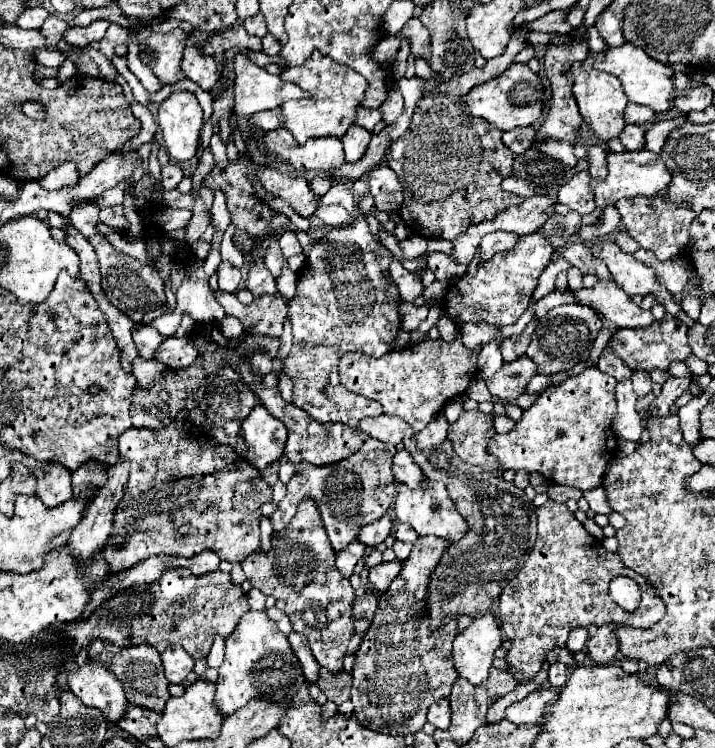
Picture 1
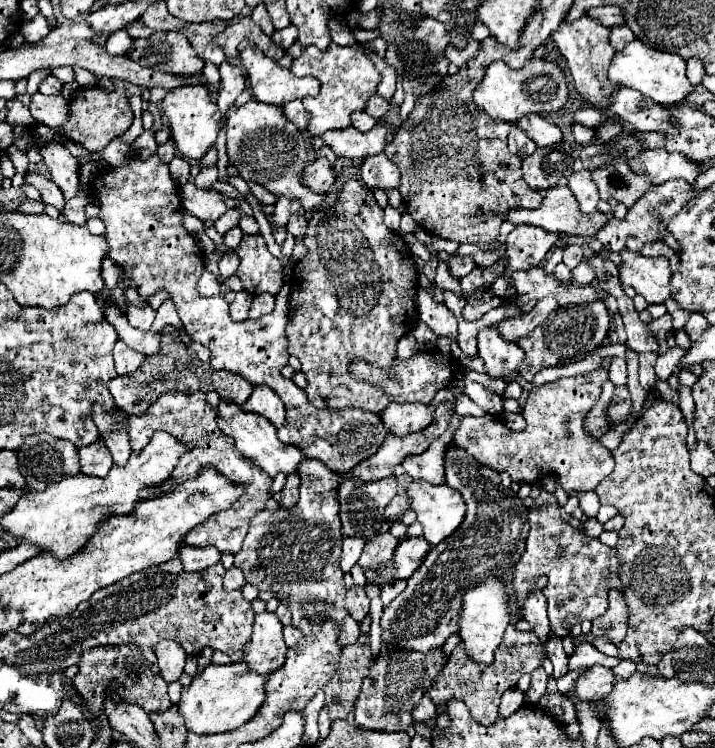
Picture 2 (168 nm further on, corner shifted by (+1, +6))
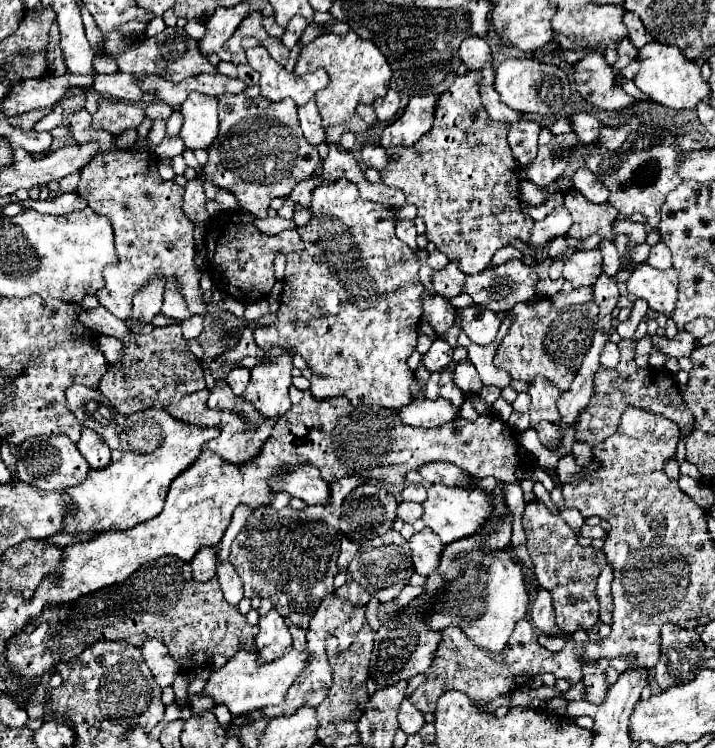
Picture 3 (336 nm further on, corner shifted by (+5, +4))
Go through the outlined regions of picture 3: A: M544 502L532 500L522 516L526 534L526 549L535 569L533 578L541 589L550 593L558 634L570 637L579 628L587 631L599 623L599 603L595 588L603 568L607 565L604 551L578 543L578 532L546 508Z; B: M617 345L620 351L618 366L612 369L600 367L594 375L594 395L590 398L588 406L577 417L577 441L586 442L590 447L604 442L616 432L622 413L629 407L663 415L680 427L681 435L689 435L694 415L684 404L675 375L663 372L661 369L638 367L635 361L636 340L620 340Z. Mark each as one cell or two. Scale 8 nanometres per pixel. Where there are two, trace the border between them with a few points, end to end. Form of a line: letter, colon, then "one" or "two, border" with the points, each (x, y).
A: one
B: one

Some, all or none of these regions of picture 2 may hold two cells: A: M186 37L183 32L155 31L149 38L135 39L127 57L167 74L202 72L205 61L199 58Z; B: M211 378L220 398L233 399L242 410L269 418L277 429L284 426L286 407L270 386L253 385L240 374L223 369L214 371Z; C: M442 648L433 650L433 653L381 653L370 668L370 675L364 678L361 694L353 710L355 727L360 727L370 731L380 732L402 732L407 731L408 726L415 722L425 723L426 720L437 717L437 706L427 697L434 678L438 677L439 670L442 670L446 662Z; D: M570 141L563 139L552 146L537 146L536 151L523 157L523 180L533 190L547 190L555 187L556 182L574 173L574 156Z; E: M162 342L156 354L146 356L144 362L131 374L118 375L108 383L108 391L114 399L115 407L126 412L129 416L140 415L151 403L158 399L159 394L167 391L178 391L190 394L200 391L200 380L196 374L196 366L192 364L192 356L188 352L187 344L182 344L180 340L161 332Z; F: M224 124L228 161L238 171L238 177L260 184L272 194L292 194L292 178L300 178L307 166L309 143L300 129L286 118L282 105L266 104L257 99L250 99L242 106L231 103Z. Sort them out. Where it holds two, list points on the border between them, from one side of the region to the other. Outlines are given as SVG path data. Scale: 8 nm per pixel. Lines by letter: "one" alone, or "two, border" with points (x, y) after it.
A: one
B: two, border (254, 385), (249, 396), (241, 406)
C: two, border (426, 696), (410, 710), (410, 718), (413, 722)
D: one
E: one
F: one

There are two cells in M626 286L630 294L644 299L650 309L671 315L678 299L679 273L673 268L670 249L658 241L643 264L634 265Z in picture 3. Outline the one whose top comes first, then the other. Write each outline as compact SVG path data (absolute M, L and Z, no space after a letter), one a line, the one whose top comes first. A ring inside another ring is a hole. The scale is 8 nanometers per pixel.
M658 241L649 251L647 264L658 269L667 269L673 267L672 255L670 249L666 247L663 241Z
M647 262L634 265L626 286L630 294L644 299L650 309L671 315L678 299L679 273L675 268L658 269Z

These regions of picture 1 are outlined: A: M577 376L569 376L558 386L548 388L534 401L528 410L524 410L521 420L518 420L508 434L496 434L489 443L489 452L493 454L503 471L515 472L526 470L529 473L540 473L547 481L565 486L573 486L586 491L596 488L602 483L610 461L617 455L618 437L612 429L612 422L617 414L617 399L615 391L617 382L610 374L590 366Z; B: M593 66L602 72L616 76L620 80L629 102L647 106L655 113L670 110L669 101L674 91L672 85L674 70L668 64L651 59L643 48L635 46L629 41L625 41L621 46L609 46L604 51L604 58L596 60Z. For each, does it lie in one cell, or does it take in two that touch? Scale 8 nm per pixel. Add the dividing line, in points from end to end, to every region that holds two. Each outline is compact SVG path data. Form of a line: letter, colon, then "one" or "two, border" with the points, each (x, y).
A: one
B: one

